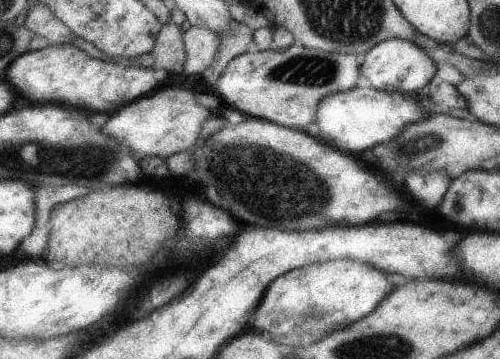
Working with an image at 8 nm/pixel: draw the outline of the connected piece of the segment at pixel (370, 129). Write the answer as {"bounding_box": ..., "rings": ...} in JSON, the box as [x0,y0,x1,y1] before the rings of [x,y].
{"bounding_box":[310,87,425,154],"rings":[[[353,87],[345,92],[327,94],[317,104],[310,133],[323,144],[351,154],[367,151],[375,144],[383,144],[399,136],[405,124],[411,124],[419,118],[425,118],[420,104],[413,100],[417,93],[401,94],[400,92],[383,92],[373,87],[362,89]]]}

